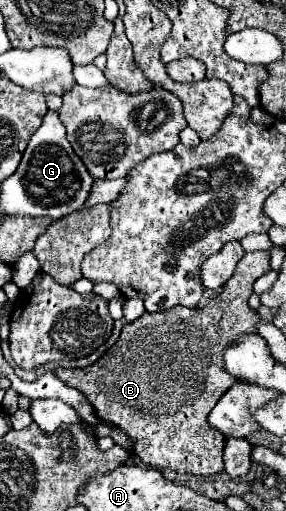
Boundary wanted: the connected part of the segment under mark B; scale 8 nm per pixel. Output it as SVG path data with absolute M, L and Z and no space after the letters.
M269 251L245 253L245 257L237 263L235 275L225 285L225 297L215 297L207 307L171 307L169 311L145 313L137 321L125 323L117 343L93 365L83 369L53 369L53 373L65 385L81 391L103 423L123 429L131 441L135 441L133 451L145 465L195 475L221 473L225 437L221 433L213 433L207 425L207 415L221 395L235 383L227 377L227 373L223 373L223 349L227 349L235 337L255 331L259 315L249 309L247 299L253 293L255 279L269 269Z

